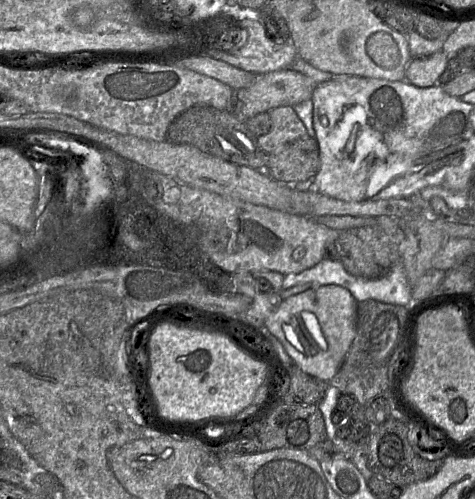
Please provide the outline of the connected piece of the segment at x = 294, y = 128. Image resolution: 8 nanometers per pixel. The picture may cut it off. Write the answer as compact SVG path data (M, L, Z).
M277 106L269 111L272 128L265 134L257 137L258 144L267 153L271 154L283 145L297 139L308 138L308 131L292 106Z

